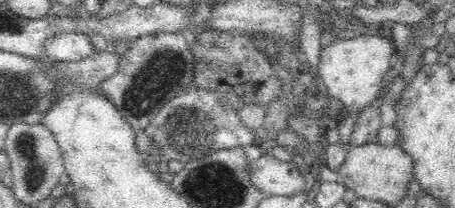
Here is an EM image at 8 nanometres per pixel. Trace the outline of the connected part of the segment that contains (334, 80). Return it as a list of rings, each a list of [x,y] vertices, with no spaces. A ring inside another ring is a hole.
[[[365,31],[355,39],[335,39],[331,45],[321,50],[319,59],[318,85],[326,91],[329,98],[338,99],[348,111],[359,113],[365,109],[377,96],[385,81],[385,75],[390,70],[393,62],[393,43],[376,34],[375,31]]]

